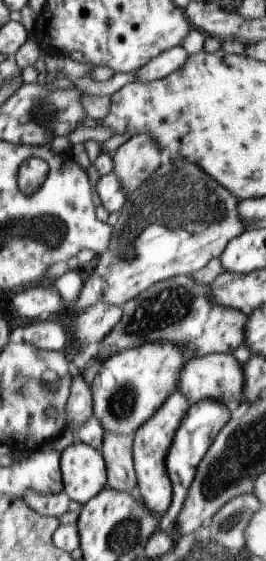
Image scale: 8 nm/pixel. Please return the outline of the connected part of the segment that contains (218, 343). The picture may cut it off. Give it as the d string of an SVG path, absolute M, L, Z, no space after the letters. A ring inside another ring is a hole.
M179 274L136 295L121 308L123 315L114 330L96 344L98 366L117 352L150 343L169 342L182 352L196 356L232 354L245 341L247 317L234 309L211 303L209 292L208 286Z

